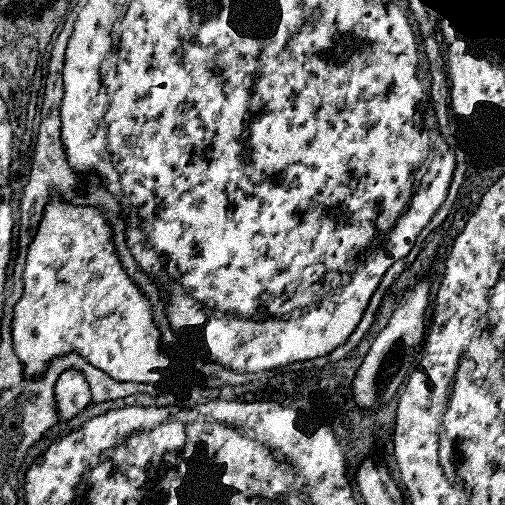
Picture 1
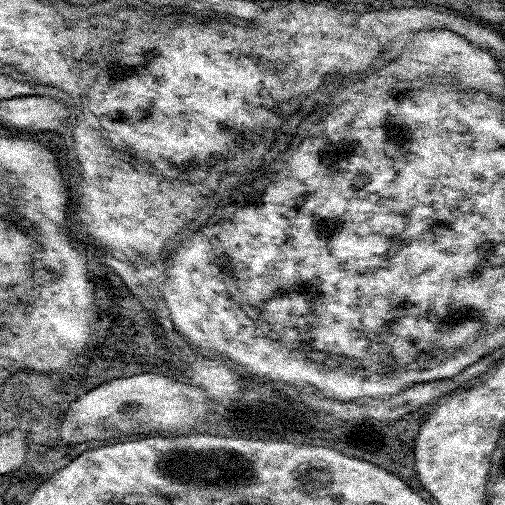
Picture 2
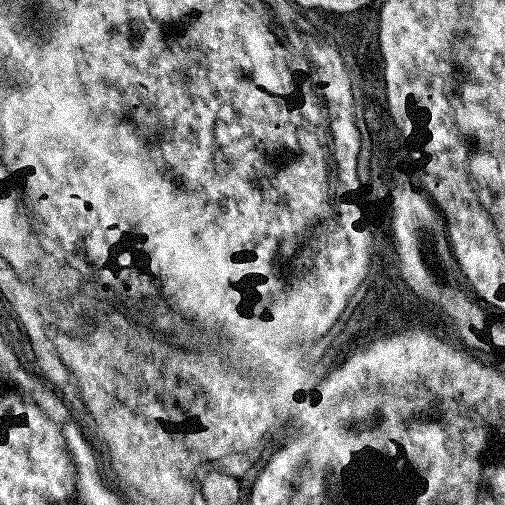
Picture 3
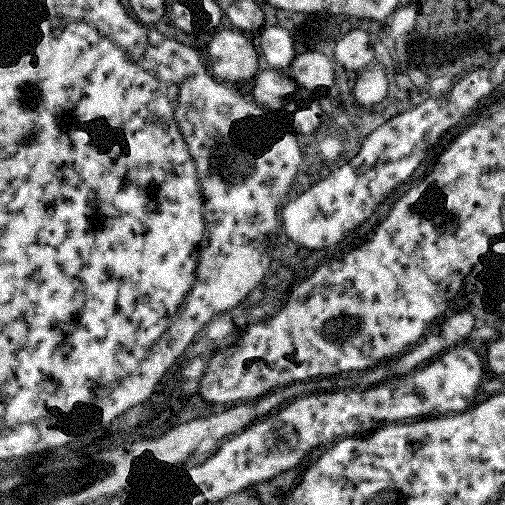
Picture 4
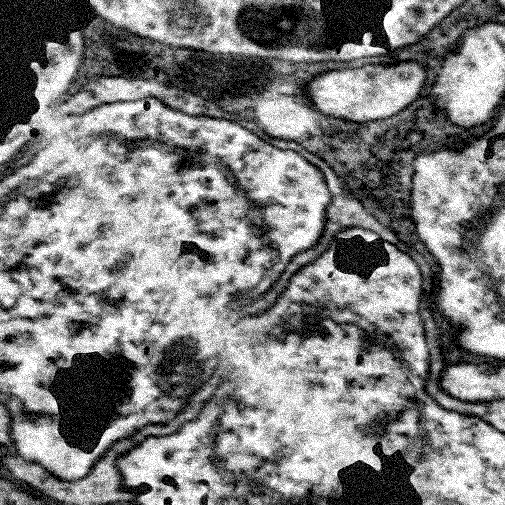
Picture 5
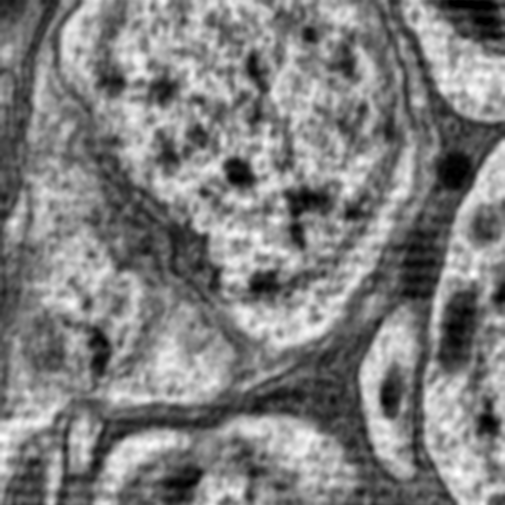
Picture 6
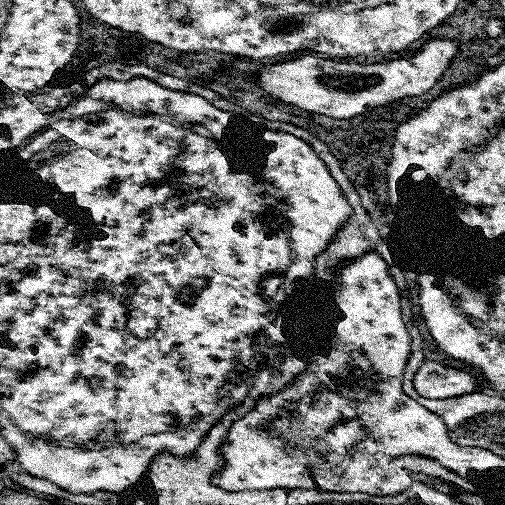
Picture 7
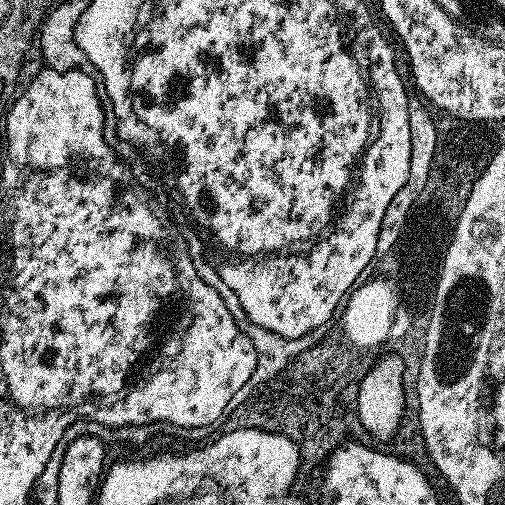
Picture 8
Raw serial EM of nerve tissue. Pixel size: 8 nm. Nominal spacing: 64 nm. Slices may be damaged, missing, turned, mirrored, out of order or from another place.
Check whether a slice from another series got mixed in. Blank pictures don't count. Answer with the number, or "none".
4

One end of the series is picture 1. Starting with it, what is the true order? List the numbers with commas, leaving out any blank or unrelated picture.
1, 3, 7, 6, 2, 5, 8

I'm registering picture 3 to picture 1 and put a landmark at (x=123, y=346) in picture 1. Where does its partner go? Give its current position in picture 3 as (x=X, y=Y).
(x=225, y=415)

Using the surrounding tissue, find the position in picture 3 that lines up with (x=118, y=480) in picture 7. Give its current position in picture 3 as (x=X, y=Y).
(x=0, y=225)

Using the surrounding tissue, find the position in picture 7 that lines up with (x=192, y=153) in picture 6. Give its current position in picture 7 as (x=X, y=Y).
(x=177, y=340)

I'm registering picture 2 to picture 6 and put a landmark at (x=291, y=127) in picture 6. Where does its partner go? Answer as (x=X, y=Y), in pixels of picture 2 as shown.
(x=382, y=272)

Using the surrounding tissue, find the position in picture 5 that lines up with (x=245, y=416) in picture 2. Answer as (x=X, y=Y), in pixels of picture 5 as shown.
(x=253, y=80)

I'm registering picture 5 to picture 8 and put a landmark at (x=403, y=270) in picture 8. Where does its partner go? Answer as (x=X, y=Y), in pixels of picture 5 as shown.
(x=239, y=92)

